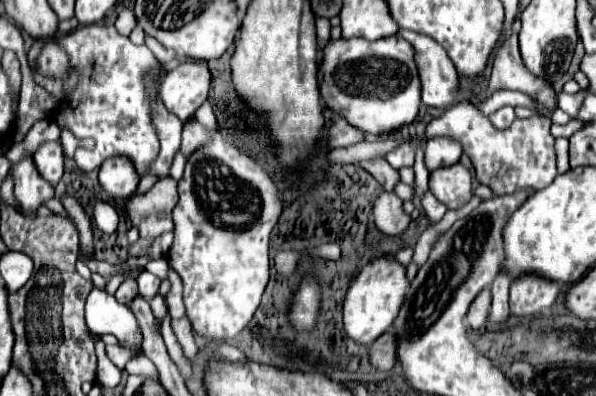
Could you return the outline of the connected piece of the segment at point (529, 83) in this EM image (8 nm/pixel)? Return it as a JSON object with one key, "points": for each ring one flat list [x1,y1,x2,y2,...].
{"points":[[514,31,494,53,492,77,486,91,496,91,496,89,522,91,538,99,548,109,556,109,554,89,548,83,540,83,538,79,534,79,534,75,530,75,530,71,526,71,518,51,518,35]]}

